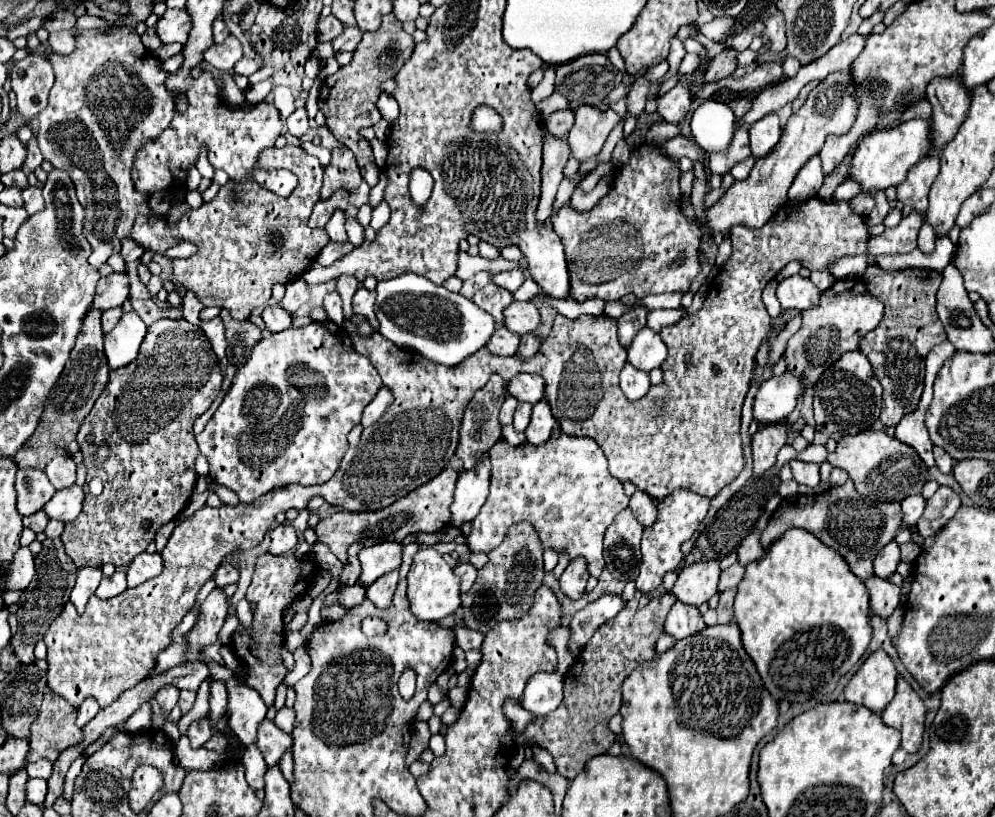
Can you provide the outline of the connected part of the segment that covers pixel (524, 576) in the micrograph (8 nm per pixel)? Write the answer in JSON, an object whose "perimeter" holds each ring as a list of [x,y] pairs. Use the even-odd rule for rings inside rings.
{"perimeter":[[[517,523],[509,527],[503,543],[489,553],[489,563],[479,569],[473,587],[461,595],[465,627],[487,635],[487,631],[499,621],[517,619],[525,615],[525,611],[533,607],[535,591],[543,585],[545,573],[547,571],[543,567],[543,547],[531,523]]]}

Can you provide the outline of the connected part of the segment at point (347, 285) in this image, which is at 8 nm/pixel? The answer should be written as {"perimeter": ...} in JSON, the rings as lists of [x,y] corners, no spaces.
{"perimeter":[[[339,277],[337,279],[337,293],[339,293],[341,301],[343,301],[343,313],[345,313],[347,319],[353,315],[353,311],[351,311],[351,297],[357,291],[357,287],[359,287],[359,283],[357,283],[355,277]]]}

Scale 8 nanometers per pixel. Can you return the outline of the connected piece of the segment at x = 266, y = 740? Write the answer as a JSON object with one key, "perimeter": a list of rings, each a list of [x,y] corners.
{"perimeter":[[[263,719],[257,727],[257,747],[263,753],[263,759],[269,767],[279,763],[283,751],[291,749],[293,739],[289,733],[281,731],[273,721]]]}

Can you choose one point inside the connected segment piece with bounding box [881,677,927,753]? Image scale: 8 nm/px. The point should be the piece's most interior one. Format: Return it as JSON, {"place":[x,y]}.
{"place":[906,712]}

